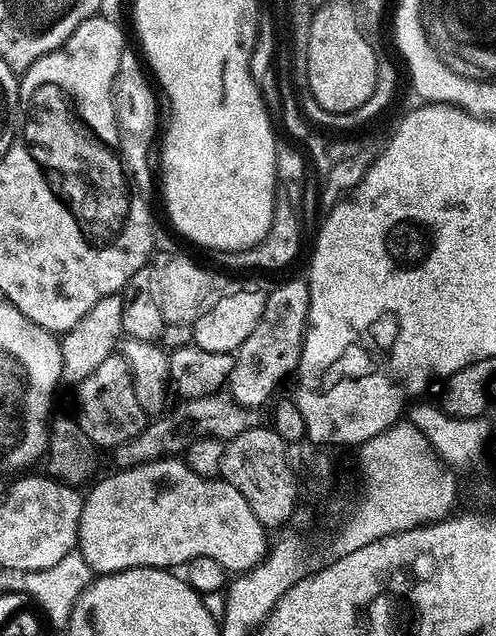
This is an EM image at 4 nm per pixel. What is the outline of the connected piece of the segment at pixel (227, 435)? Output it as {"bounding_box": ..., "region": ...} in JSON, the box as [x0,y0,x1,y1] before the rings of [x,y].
{"bounding_box":[110,394,262,469],"region":[[[217,394],[197,400],[180,400],[177,405],[177,408],[170,409],[165,416],[160,416],[157,420],[155,417],[144,427],[144,432],[135,436],[133,440],[111,449],[110,456],[116,463],[117,469],[133,468],[151,460],[176,458],[187,453],[188,448],[199,439],[227,442],[238,434],[246,434],[251,428],[261,427],[262,424],[261,413],[257,409],[242,406],[227,394]]]}

